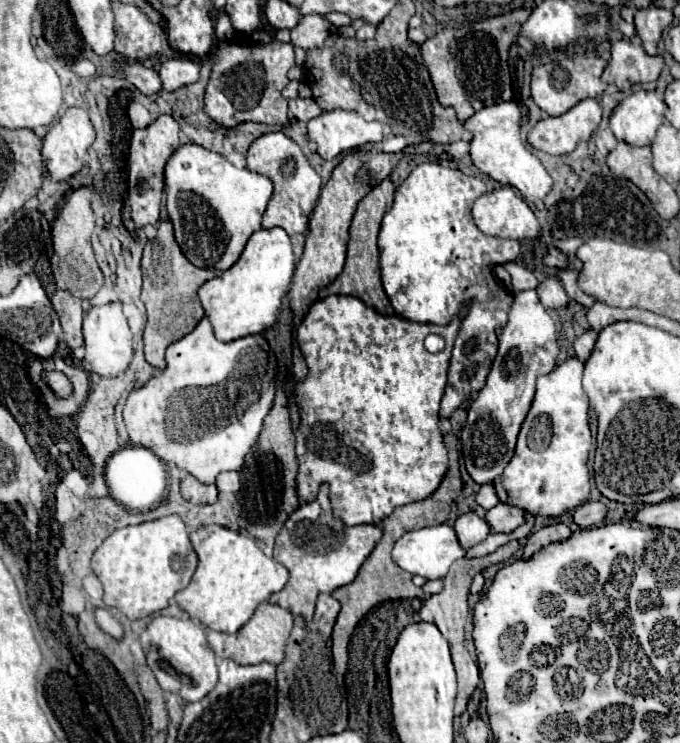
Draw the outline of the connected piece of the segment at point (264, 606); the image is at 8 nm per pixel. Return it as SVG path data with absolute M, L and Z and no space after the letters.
M262 602L256 608L254 616L236 634L220 634L220 636L224 636L222 656L230 658L242 666L260 664L260 662L268 662L268 664L278 666L284 658L284 646L286 646L286 640L292 632L292 622L294 622L294 618L286 608L270 604L270 602Z

